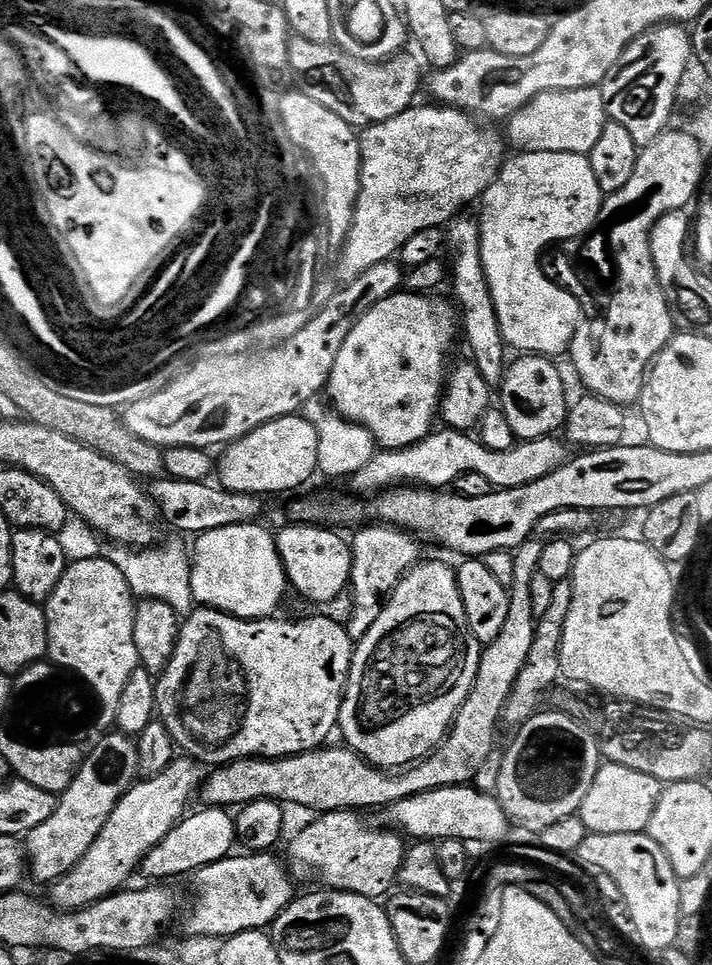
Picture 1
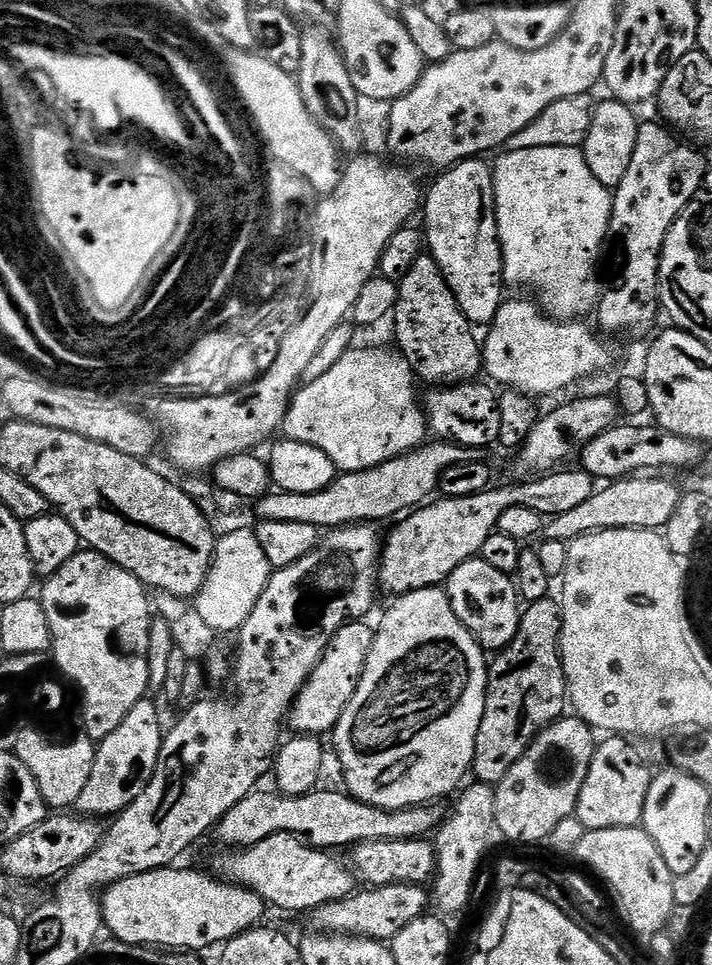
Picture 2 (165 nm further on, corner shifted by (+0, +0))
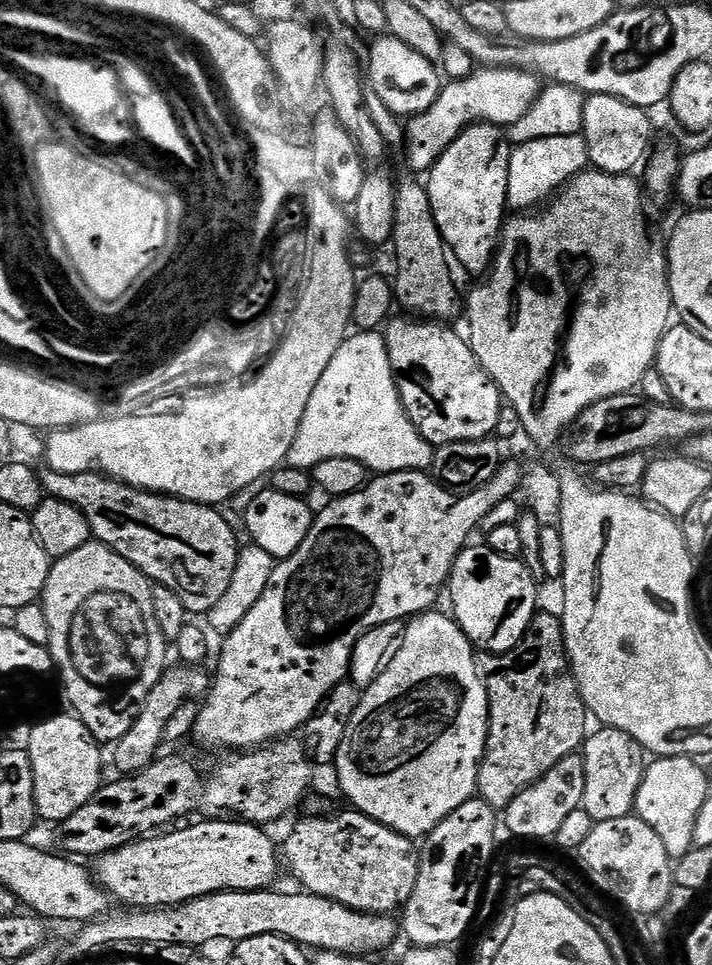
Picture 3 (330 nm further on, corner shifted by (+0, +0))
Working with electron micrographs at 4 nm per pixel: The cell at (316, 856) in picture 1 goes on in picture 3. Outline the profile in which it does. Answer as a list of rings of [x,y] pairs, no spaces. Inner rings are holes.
[[[204,818],[199,822],[201,824],[192,824],[189,828],[177,827],[163,834],[134,840],[99,857],[95,861],[94,875],[100,887],[109,897],[116,899],[117,896],[124,903],[121,905],[143,910],[186,904],[189,900],[197,900],[215,892],[259,892],[275,885],[272,883],[276,880],[280,864],[282,868],[282,860],[278,855],[278,844],[264,833],[267,831],[261,825],[246,824],[235,818]]]

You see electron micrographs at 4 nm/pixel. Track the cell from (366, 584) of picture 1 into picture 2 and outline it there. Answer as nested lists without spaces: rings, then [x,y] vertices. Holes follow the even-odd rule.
[[[584,469],[560,471],[554,470],[540,477],[512,482],[516,484],[500,488],[492,486],[486,492],[466,498],[436,498],[409,511],[399,521],[401,524],[383,541],[378,569],[379,591],[389,592],[389,597],[395,598],[414,590],[443,585],[450,574],[454,574],[454,570],[462,566],[462,562],[479,557],[486,538],[497,531],[499,519],[510,507],[527,507],[543,517],[551,518],[574,510],[595,492],[595,479]]]

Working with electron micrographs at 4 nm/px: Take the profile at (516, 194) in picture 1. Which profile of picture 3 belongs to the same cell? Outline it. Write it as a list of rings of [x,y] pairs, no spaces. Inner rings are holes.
[[[583,135],[538,138],[534,142],[515,145],[511,149],[509,158],[507,207],[512,210],[532,210],[543,205],[549,197],[559,192],[568,181],[573,180],[575,176],[585,171],[589,164],[588,147]],[[535,204],[540,205],[535,206]]]

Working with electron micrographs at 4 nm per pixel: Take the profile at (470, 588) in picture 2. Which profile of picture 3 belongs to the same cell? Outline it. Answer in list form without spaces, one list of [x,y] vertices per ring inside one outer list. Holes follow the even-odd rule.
[[[486,546],[472,547],[465,547],[448,577],[446,592],[452,595],[451,615],[481,653],[509,652],[518,647],[537,614],[537,577],[530,574],[523,559],[494,554]]]

